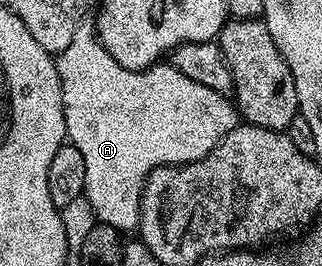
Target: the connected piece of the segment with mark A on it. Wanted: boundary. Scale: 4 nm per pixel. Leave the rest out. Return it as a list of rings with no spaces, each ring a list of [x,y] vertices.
[[[85,20],[80,23],[74,32],[74,40],[70,40],[70,45],[56,58],[56,71],[60,77],[60,87],[62,88],[62,104],[64,105],[64,119],[68,129],[67,141],[78,152],[82,152],[82,161],[86,163],[86,184],[84,185],[83,197],[88,198],[88,206],[96,213],[95,221],[102,225],[110,225],[121,232],[127,230],[135,231],[140,224],[140,198],[144,194],[144,182],[150,176],[152,170],[157,170],[159,166],[181,166],[194,160],[202,160],[202,156],[210,153],[215,146],[220,143],[225,136],[238,124],[238,111],[231,97],[214,92],[214,88],[206,88],[206,84],[198,84],[198,80],[190,80],[190,76],[182,76],[171,64],[157,64],[148,67],[146,70],[131,70],[122,68],[110,52],[96,37],[96,28],[91,21]]]

